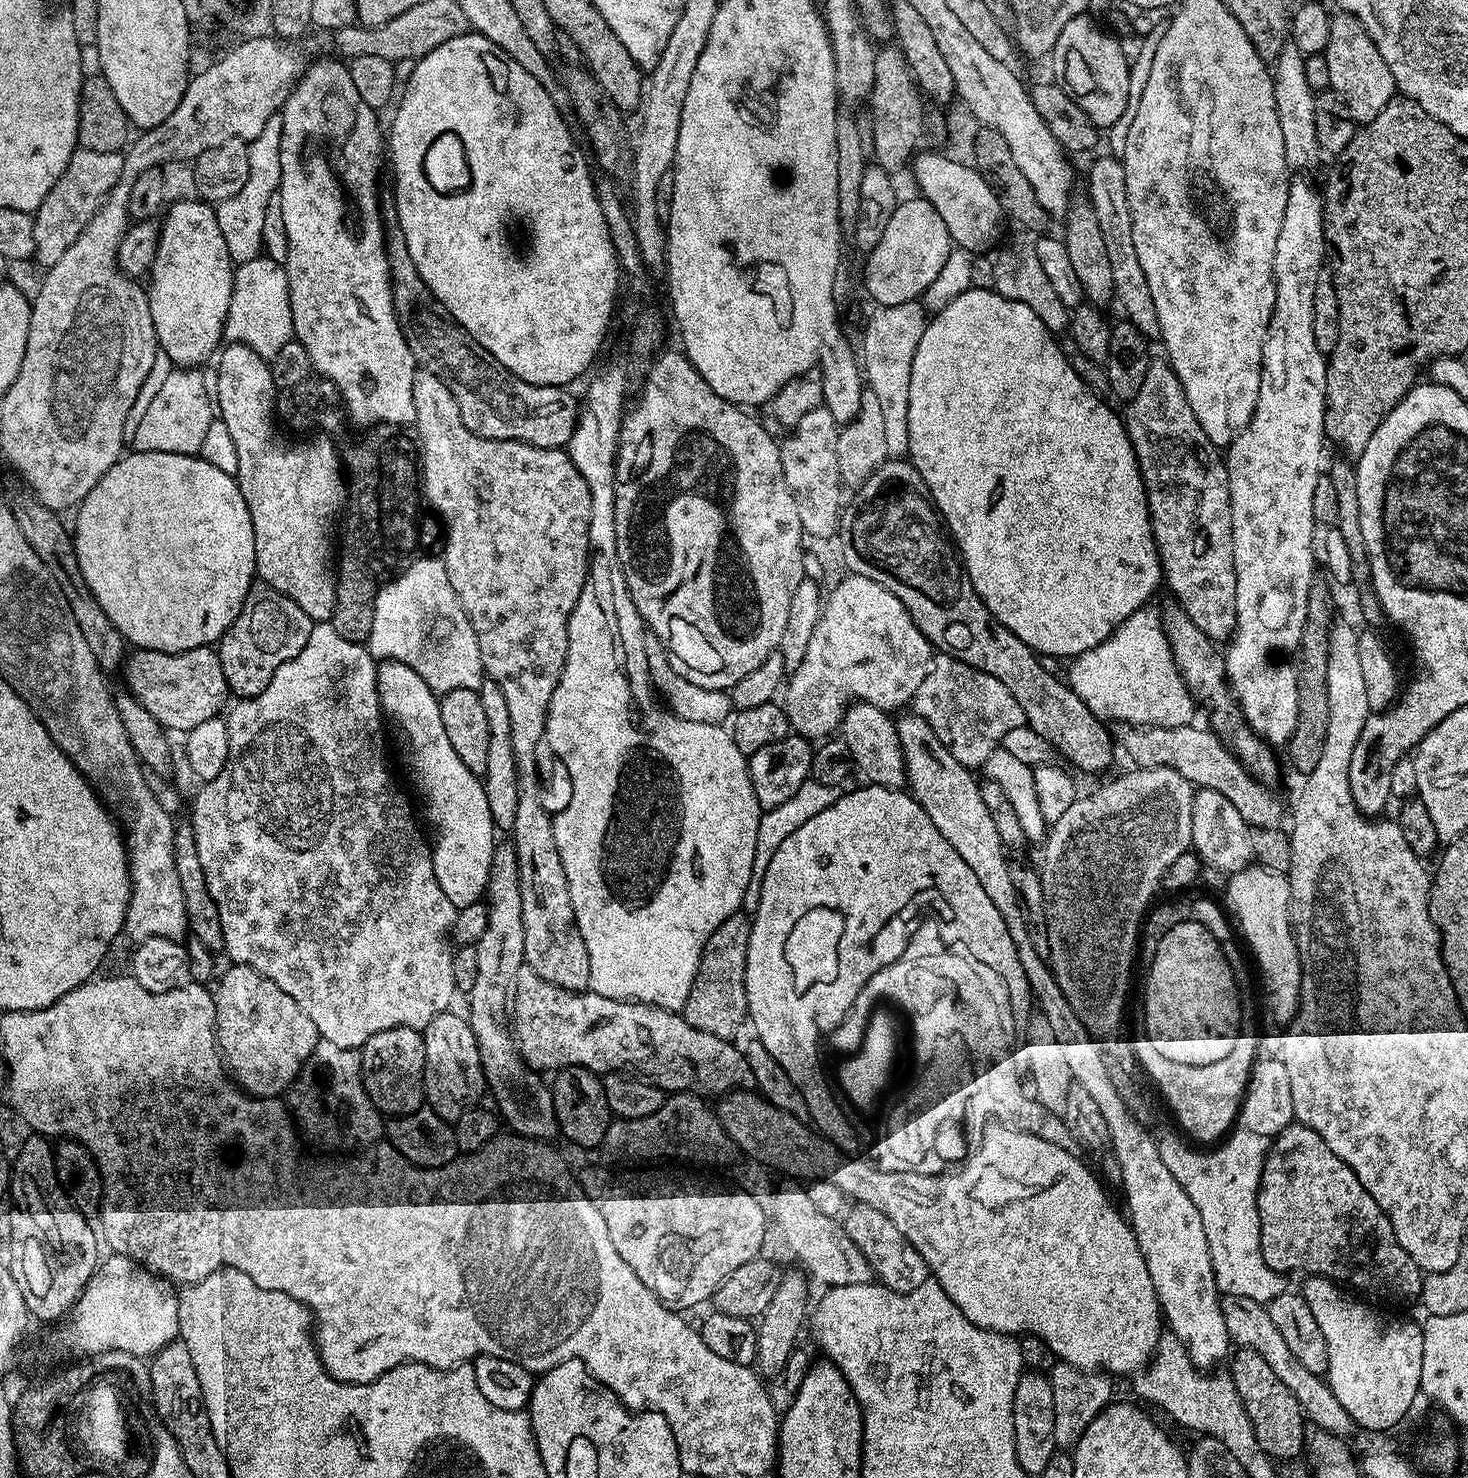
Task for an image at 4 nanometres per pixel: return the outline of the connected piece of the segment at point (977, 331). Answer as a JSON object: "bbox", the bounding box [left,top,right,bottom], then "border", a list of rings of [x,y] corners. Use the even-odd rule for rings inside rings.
{"bbox":[907,287,1162,658],"border":[[[970,287],[967,292],[954,298],[945,309],[935,313],[929,319],[928,325],[924,327],[922,342],[918,342],[918,350],[914,350],[914,366],[910,366],[910,446],[908,447],[907,459],[918,470],[918,474],[922,474],[922,478],[928,487],[928,493],[932,495],[932,501],[936,504],[936,510],[940,513],[947,531],[962,557],[964,571],[967,572],[974,590],[982,598],[982,602],[990,610],[990,614],[994,614],[994,618],[998,618],[998,622],[1002,622],[1002,626],[1006,626],[1015,636],[1022,638],[1022,642],[1026,642],[1026,646],[1030,646],[1032,651],[1037,654],[1044,653],[1059,658],[1081,656],[1082,653],[1098,646],[1107,636],[1112,634],[1119,624],[1126,622],[1139,608],[1145,607],[1151,601],[1148,599],[1155,594],[1156,587],[1159,584],[1161,587],[1162,584],[1160,552],[1156,548],[1156,539],[1152,533],[1152,515],[1148,509],[1148,495],[1144,489],[1144,479],[1140,477],[1140,464],[1136,460],[1132,443],[1128,437],[1128,429],[1124,427],[1123,419],[1117,413],[1115,416],[1112,413],[1111,406],[1103,404],[1100,400],[1103,399],[1088,387],[1085,380],[1076,373],[1074,366],[1070,366],[1070,362],[1062,354],[1059,339],[1049,328],[1042,326],[1042,318],[1038,318],[1038,314],[1034,314],[1034,310],[1030,310],[1030,306],[1022,306],[1022,302],[1014,302],[991,288]]]}

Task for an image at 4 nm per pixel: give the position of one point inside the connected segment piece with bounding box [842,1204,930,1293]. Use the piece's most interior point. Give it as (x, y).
(896, 1265)

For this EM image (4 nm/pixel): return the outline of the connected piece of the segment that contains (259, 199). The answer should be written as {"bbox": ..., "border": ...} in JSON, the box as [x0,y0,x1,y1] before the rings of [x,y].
{"bbox":[215,114,282,266],"border":[[[277,114],[266,122],[262,134],[248,144],[250,158],[250,178],[234,198],[226,198],[221,204],[215,205],[218,218],[218,230],[222,230],[222,239],[226,242],[226,250],[230,254],[233,265],[239,266],[250,262],[261,255],[262,222],[266,218],[266,206],[270,206],[270,198],[280,191],[282,178],[282,162],[280,161],[280,147],[282,146],[282,115]]]}

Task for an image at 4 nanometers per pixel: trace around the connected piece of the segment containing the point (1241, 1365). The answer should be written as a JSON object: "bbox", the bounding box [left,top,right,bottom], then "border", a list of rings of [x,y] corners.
{"bbox":[1230,1347,1306,1462],"border":[[[1237,1347],[1231,1353],[1231,1360],[1230,1375],[1250,1418],[1254,1438],[1258,1438],[1258,1446],[1262,1446],[1264,1453],[1276,1462],[1292,1460],[1299,1452],[1303,1453],[1306,1448],[1306,1417],[1292,1391],[1278,1379],[1278,1374],[1274,1374],[1274,1369],[1262,1354],[1258,1354],[1258,1350]]]}

